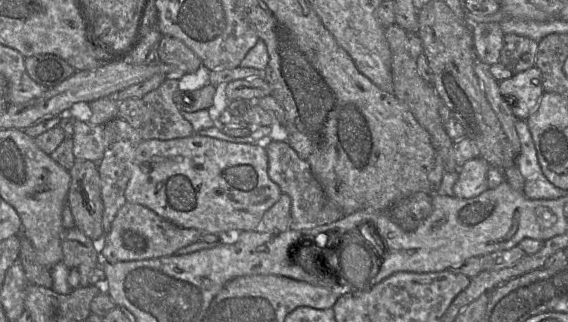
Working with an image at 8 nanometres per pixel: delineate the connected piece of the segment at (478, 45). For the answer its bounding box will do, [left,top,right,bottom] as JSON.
[472,22,504,66]

